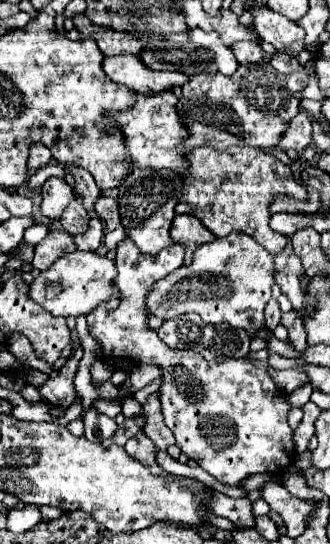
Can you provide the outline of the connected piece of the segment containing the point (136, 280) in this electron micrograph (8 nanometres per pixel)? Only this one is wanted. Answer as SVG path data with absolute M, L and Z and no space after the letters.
M123 238L117 246L117 276L113 280L113 286L119 290L119 306L115 310L107 310L107 302L97 306L89 314L89 332L101 346L101 353L106 358L117 358L113 362L115 370L131 372L139 364L153 364L161 370L161 386L157 390L163 418L167 428L175 436L175 444L181 448L183 454L187 454L191 460L201 462L205 458L211 458L211 476L227 486L237 486L245 476L267 472L267 474L279 474L287 466L291 466L293 460L293 430L287 424L289 414L289 402L279 390L273 380L267 374L267 362L251 360L251 358L227 358L227 362L207 362L205 358L199 358L191 350L171 350L167 344L157 338L157 332L149 328L149 312L145 308L147 296L153 290L153 284L173 270L181 268L183 264L183 246L173 244L169 248L163 248L157 256L145 256L139 254L137 246L131 242L131 238Z

